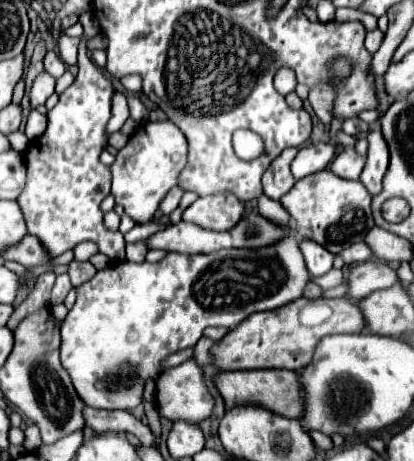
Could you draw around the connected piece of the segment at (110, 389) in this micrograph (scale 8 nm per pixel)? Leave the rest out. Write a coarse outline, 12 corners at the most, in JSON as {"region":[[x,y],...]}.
{"region":[[275,248],[121,260],[77,288],[61,358],[91,408],[143,404],[207,326],[301,296]]}

